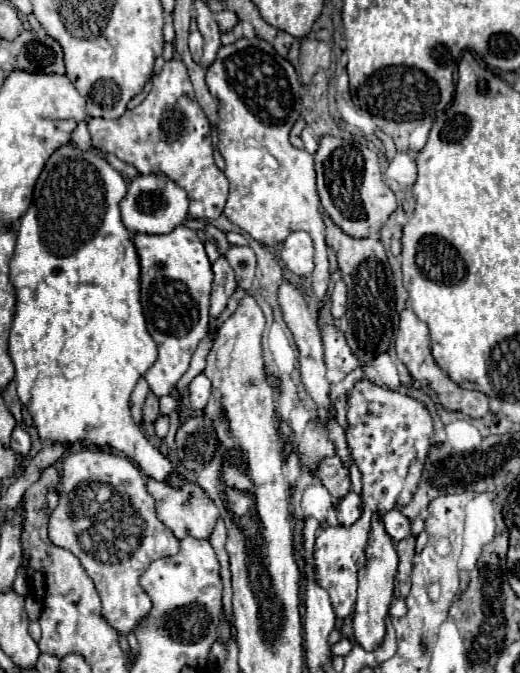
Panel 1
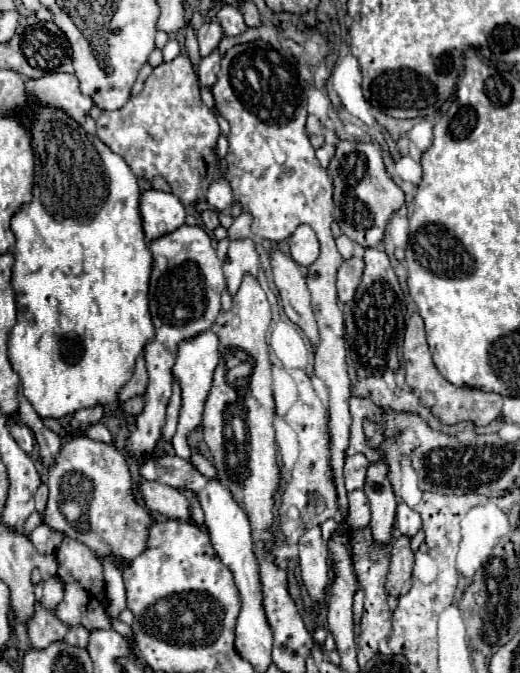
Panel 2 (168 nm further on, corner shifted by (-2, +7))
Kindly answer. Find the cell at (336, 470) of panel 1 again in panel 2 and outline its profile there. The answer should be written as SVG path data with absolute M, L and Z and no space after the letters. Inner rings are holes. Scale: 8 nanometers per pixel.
M363 453L347 457L347 461L345 461L345 485L347 485L349 493L355 489L363 489L367 467L369 467L369 461L365 459Z

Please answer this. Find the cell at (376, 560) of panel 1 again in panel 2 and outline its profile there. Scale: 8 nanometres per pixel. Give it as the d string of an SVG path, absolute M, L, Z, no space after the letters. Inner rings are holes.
M379 459L369 467L365 481L365 493L371 505L369 527L373 529L373 537L379 543L391 541L391 529L395 525L395 509L397 509L397 497L393 493L391 481L387 479L387 471L389 471L387 463Z

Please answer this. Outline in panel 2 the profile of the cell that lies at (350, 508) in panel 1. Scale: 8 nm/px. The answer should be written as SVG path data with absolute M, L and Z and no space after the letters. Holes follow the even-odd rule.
M355 489L349 493L349 527L353 531L365 529L369 525L369 501L363 489Z

